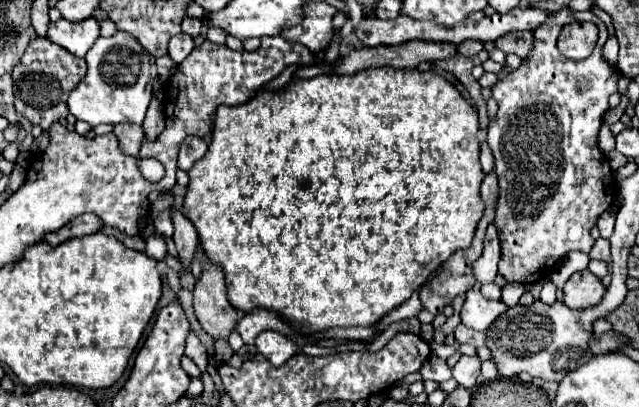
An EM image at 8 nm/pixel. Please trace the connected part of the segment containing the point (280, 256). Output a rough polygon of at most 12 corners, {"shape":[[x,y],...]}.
{"shape":[[435,72],[219,106],[183,214],[233,308],[373,326],[485,210]]}

